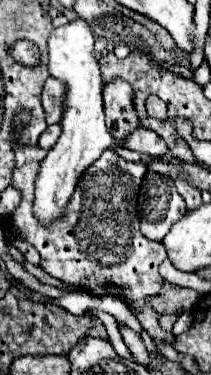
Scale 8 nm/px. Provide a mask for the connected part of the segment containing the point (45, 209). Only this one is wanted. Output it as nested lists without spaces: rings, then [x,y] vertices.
[[[81,18],[69,22],[67,26],[55,28],[49,36],[49,74],[67,84],[67,94],[61,120],[63,132],[57,144],[43,158],[35,180],[33,216],[37,216],[43,226],[51,226],[67,212],[67,204],[75,192],[79,176],[103,154],[103,150],[113,146],[113,136],[107,132],[103,116],[103,84],[99,64],[93,56],[93,42],[93,32]]]

